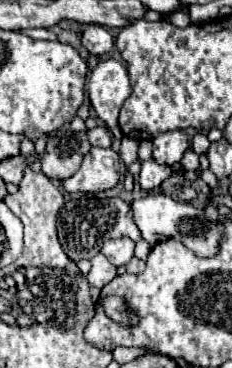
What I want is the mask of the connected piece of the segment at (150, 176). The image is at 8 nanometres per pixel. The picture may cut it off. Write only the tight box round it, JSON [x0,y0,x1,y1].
[139,158,173,190]

